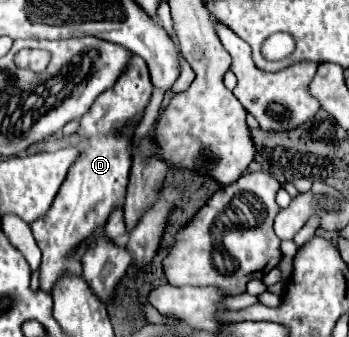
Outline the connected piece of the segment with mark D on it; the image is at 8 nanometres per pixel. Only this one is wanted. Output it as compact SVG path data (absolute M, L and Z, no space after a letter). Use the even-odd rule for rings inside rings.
M132 54L126 70L116 80L112 88L98 96L92 108L82 116L76 134L84 142L78 158L70 166L66 180L60 186L60 192L48 210L44 220L36 220L32 224L32 232L36 244L42 250L42 266L40 266L40 290L52 294L56 282L64 276L80 276L82 264L72 260L70 256L76 248L92 238L98 230L104 228L110 214L116 208L124 206L126 186L132 166L132 136L144 114L152 96L152 82L144 60Z

